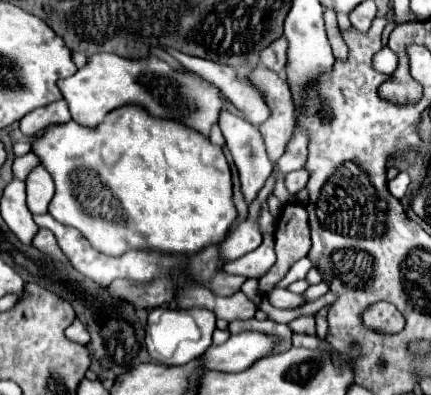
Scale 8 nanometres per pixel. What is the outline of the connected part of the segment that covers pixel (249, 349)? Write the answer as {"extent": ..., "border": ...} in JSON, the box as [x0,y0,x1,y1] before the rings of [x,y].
{"extent":[197,332,277,372],"border":[[[243,332],[243,334],[231,336],[221,346],[211,346],[197,360],[201,360],[203,370],[241,372],[249,368],[255,360],[267,356],[275,344],[277,344],[277,338],[267,338],[267,334]]]}

